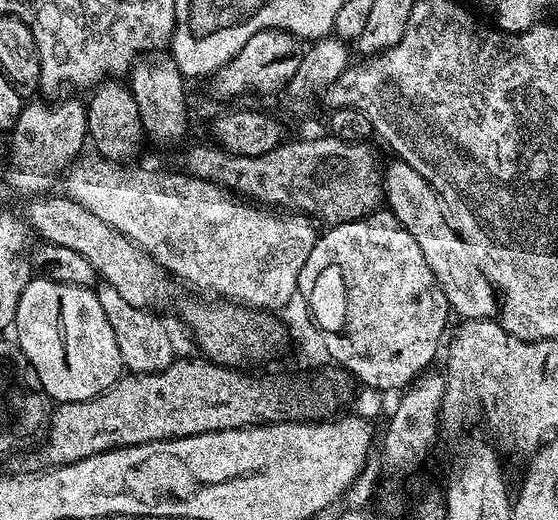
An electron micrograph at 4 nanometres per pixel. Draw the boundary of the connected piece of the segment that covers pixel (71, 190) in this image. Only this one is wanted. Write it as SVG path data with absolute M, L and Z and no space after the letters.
M81 160L67 174L67 196L74 198L78 203L82 203L82 207L86 207L86 211L98 215L98 219L102 219L102 223L110 223L110 227L122 231L122 235L126 235L139 249L146 250L156 260L156 264L171 274L173 278L175 278L174 276L181 277L182 280L189 281L190 284L197 285L200 289L209 289L212 295L219 295L229 301L243 303L257 311L276 311L272 309L280 309L283 305L290 304L292 296L294 298L297 296L300 287L300 272L306 264L306 255L310 255L318 236L318 229L312 226L315 224L307 216L295 211L273 211L271 208L261 207L259 204L249 203L244 199L237 199L223 185L216 185L213 181L203 181L200 177L192 176L191 172L188 171L167 173L164 169L127 169L129 166L119 161L95 160Z

